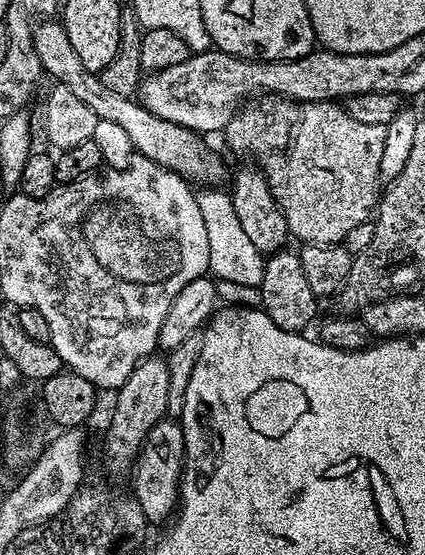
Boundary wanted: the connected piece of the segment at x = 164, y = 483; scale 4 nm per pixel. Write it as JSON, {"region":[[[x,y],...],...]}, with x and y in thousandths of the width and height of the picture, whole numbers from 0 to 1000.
{"region":[[[409,755],[369,759],[348,777],[334,811],[325,814],[311,840],[311,854],[315,852],[311,894],[329,906],[346,941],[362,942],[381,937],[388,941],[412,923],[424,903],[428,840],[435,829],[438,800],[426,764]]]}

